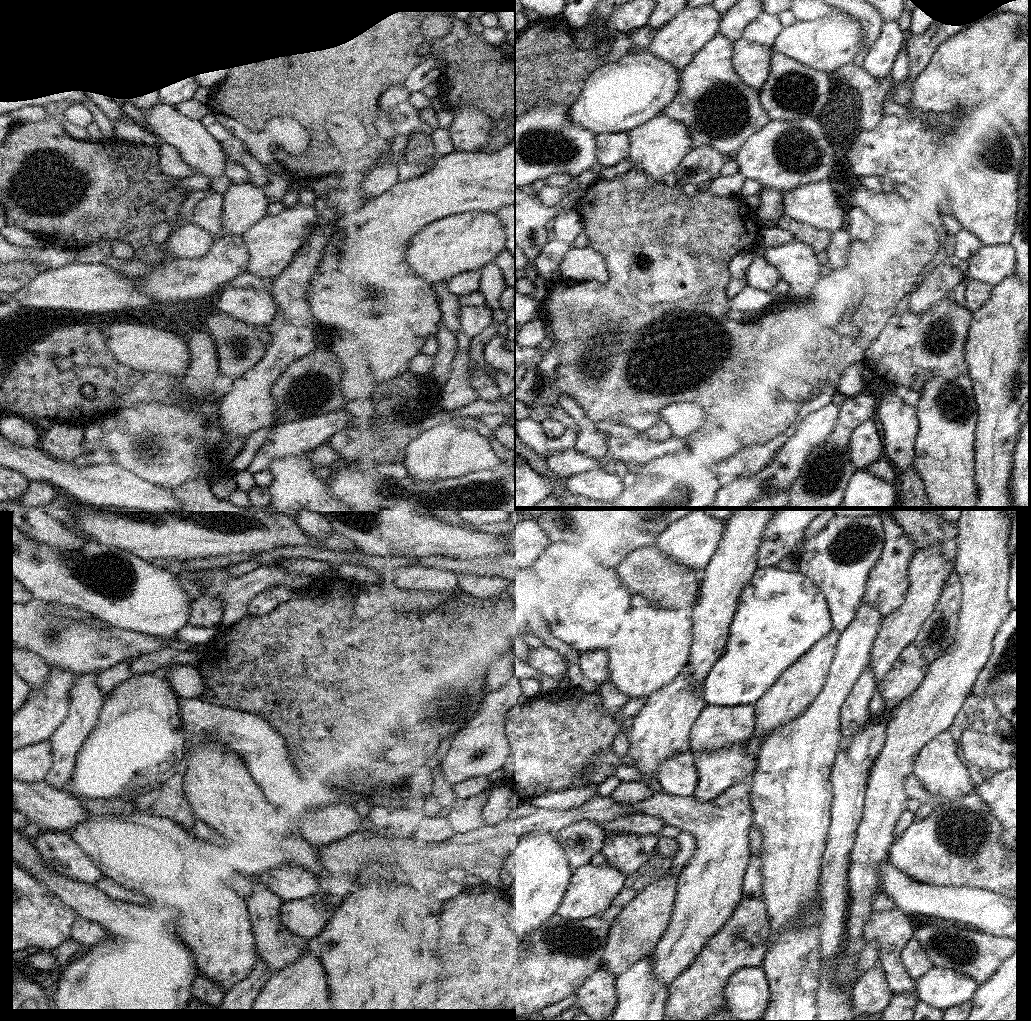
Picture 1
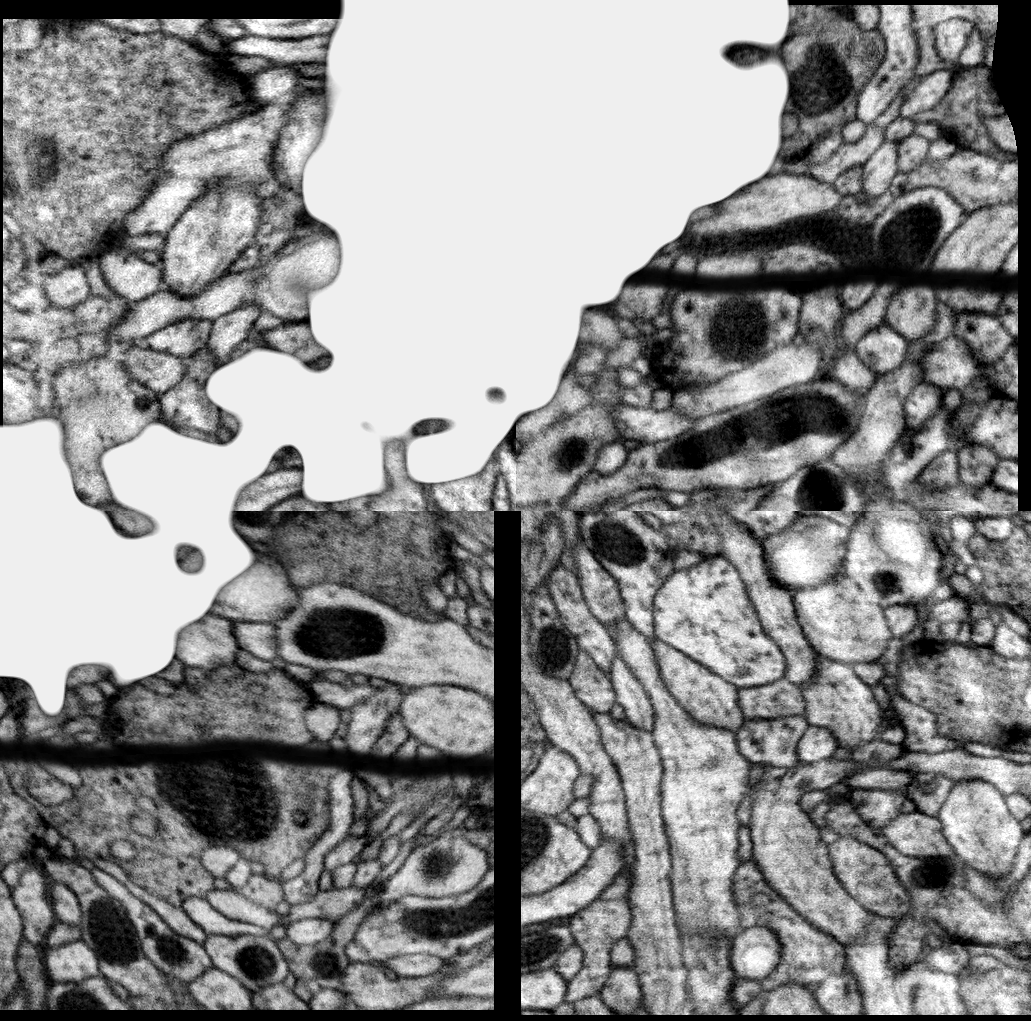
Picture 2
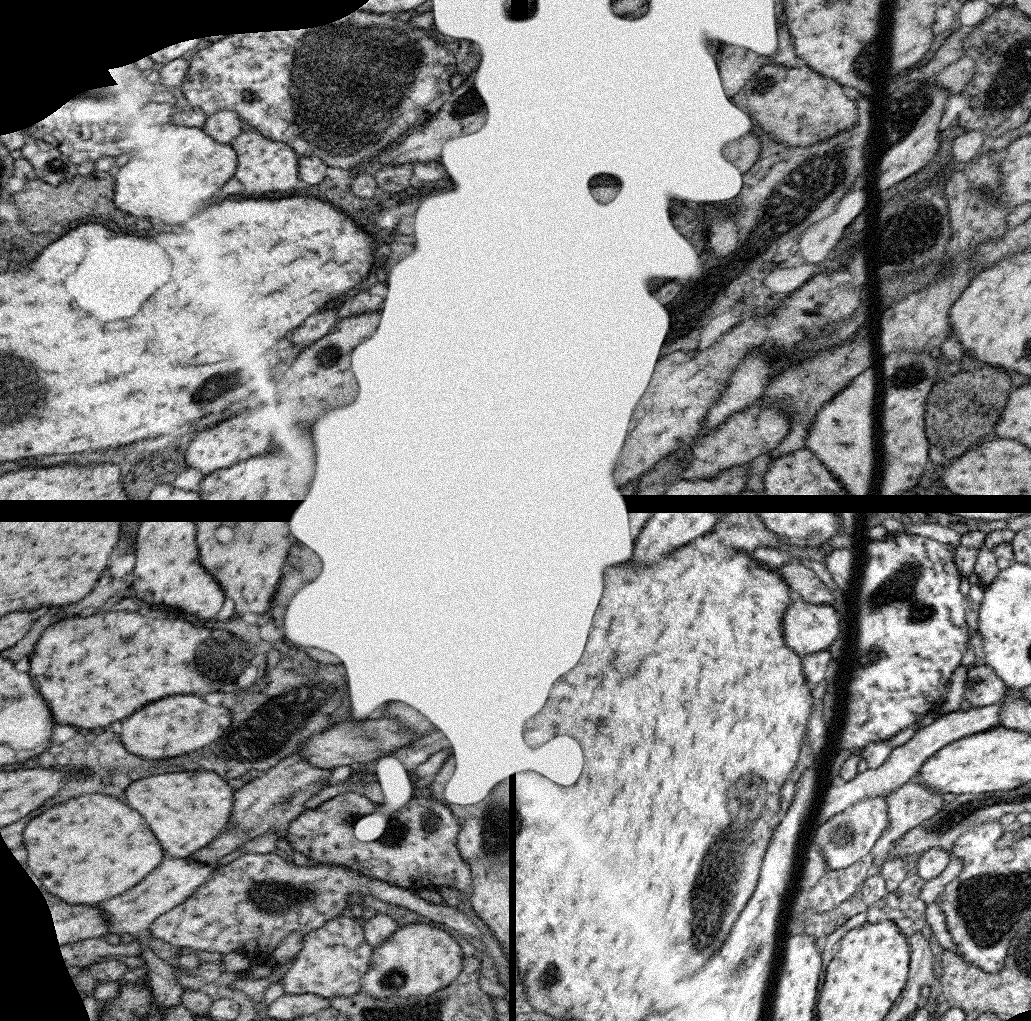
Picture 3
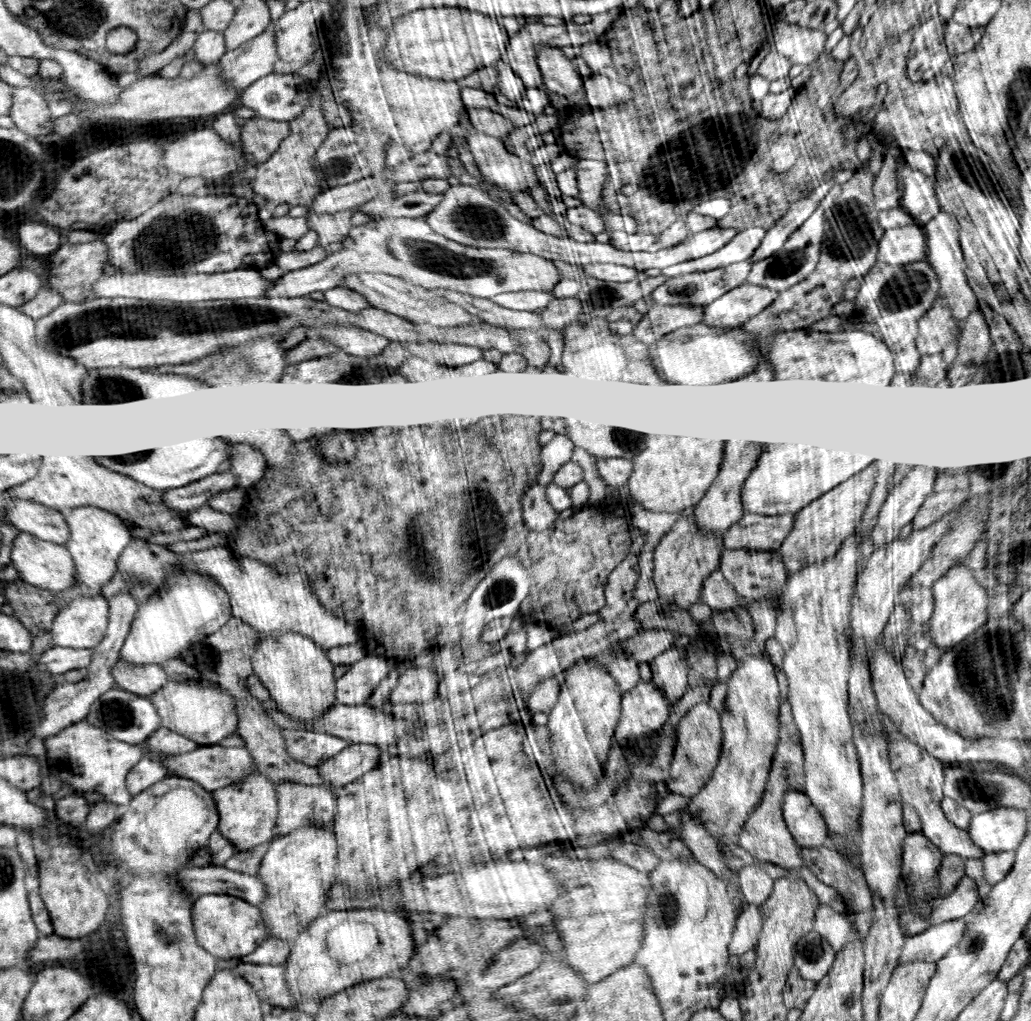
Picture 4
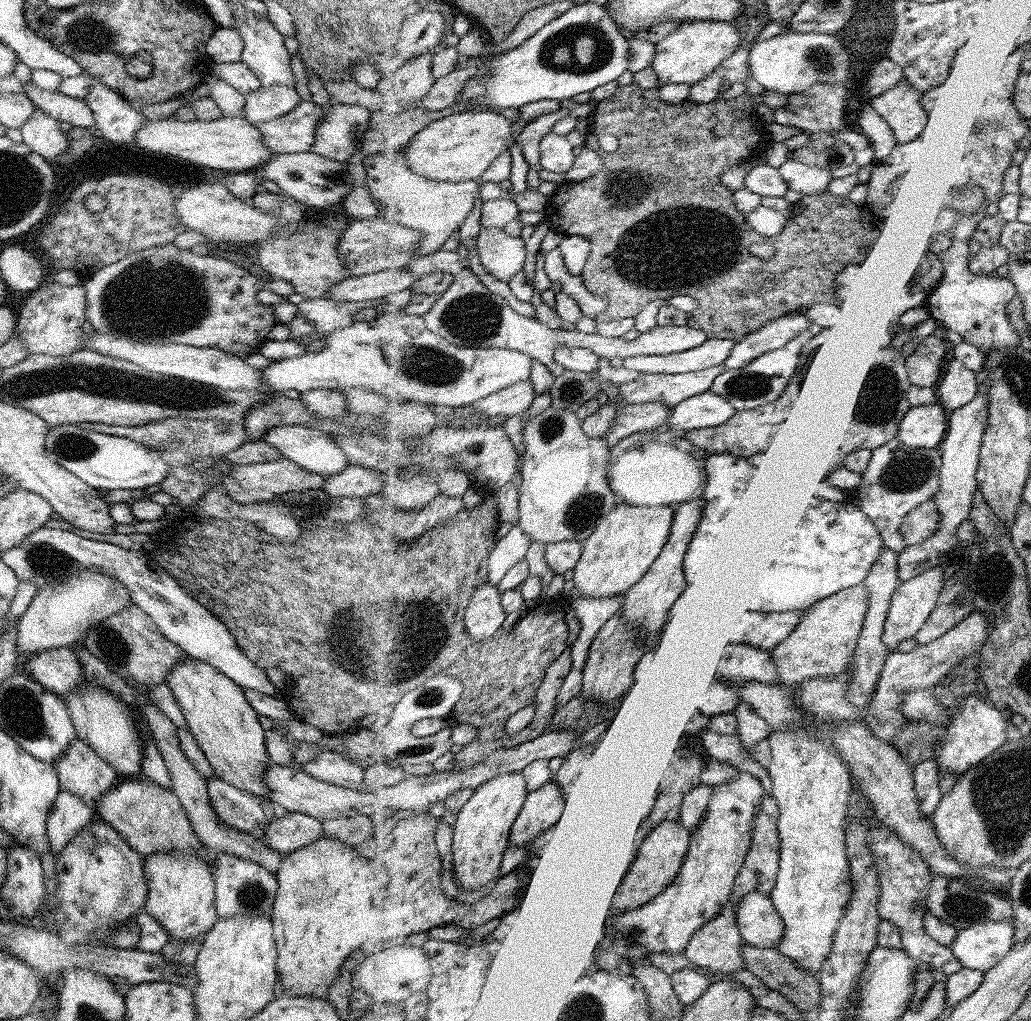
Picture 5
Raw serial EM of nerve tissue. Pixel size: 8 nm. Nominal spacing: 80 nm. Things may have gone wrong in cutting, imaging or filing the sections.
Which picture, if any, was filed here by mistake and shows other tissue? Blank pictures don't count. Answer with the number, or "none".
3

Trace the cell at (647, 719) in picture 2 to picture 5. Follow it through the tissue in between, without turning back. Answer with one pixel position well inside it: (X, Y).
(917, 598)

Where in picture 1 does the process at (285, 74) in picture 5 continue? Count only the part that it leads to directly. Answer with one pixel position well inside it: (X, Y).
(192, 144)

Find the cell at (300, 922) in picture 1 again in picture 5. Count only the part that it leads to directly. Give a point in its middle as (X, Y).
(295, 832)

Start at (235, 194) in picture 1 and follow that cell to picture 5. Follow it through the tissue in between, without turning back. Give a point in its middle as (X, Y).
(267, 103)

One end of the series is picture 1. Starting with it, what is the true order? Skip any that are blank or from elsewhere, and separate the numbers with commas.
1, 2, 4, 5

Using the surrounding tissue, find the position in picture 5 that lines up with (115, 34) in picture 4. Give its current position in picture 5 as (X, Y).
(133, 58)

